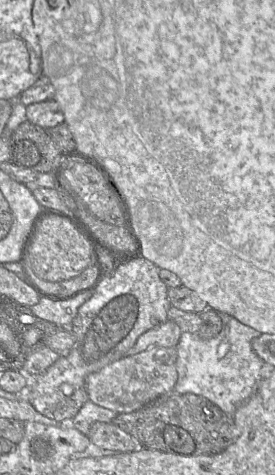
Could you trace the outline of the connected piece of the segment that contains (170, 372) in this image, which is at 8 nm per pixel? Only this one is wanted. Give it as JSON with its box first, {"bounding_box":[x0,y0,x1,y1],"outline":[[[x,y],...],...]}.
{"bounding_box":[85,347,178,413],"outline":[[[153,347],[137,354],[127,355],[85,379],[88,399],[94,404],[114,411],[130,413],[174,390],[178,373],[176,347]]]}

